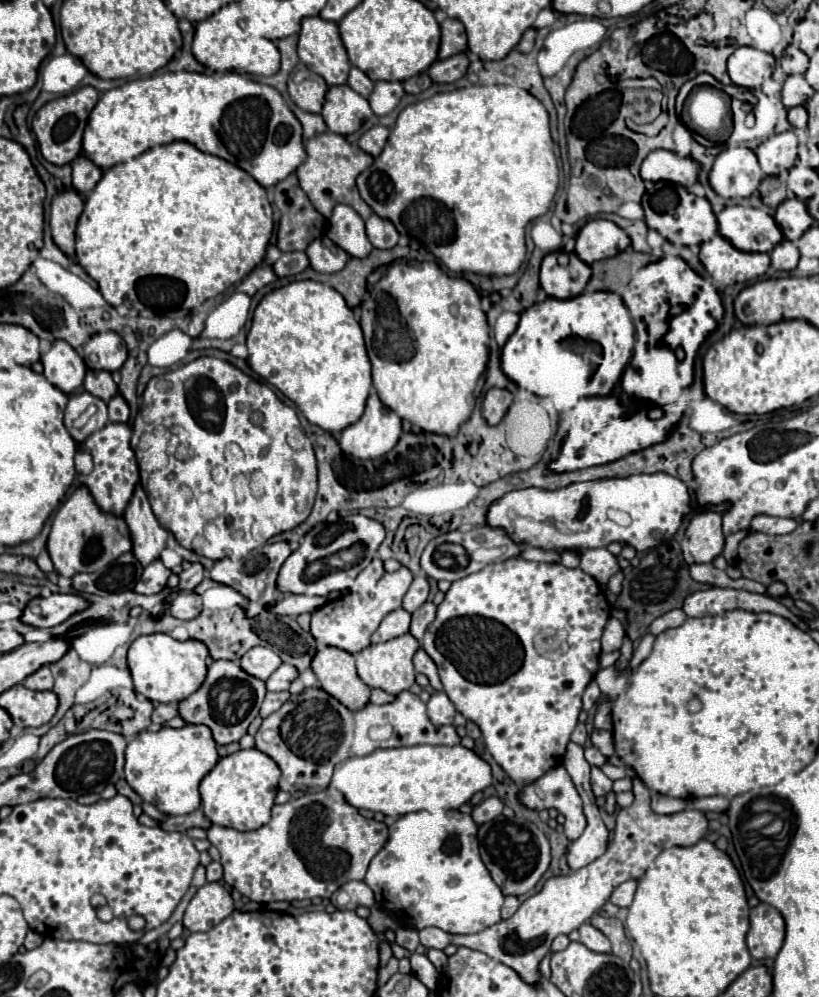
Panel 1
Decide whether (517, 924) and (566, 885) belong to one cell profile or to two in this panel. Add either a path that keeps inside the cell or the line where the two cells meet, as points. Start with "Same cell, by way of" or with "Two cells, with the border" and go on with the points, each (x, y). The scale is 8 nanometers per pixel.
Same cell, by way of (533, 909)

